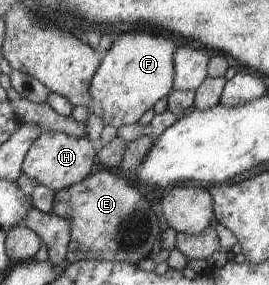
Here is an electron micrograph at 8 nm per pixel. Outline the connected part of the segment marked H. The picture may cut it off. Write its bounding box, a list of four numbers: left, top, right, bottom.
[22,131,95,191]

